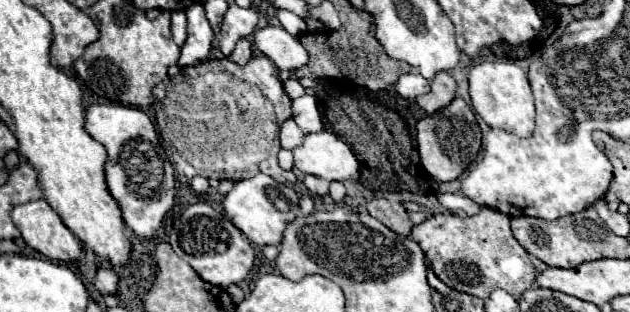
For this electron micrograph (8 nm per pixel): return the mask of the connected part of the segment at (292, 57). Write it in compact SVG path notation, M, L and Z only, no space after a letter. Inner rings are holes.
M265 26L255 32L255 48L265 54L281 72L281 80L289 78L289 72L307 64L309 56L299 38L291 36L281 26Z

